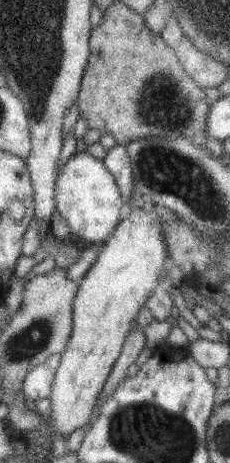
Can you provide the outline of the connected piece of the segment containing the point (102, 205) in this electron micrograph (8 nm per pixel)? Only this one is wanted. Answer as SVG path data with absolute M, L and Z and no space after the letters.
M87 152L70 156L54 181L54 209L64 219L69 233L92 244L103 244L120 221L120 207L124 201L112 174L100 160Z

